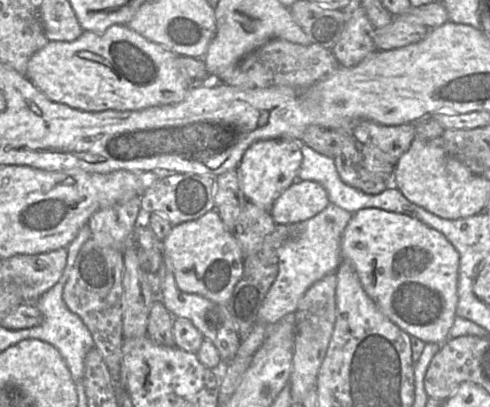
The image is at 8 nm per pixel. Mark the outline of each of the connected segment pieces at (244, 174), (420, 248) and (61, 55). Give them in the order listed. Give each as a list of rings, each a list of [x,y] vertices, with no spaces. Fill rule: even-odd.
[[[291,138],[265,139],[252,143],[237,166],[239,183],[246,199],[270,213],[273,202],[298,180],[303,158],[301,145],[304,144]]]
[[[365,208],[353,214],[341,239],[341,260],[351,264],[366,295],[389,320],[424,343],[443,344],[456,317],[459,254],[439,231],[405,214]]]
[[[115,24],[103,33],[84,31],[70,42],[48,41],[28,61],[26,77],[51,101],[86,112],[137,111],[181,102],[192,86],[179,67],[179,57],[165,47],[135,32],[126,24]]]

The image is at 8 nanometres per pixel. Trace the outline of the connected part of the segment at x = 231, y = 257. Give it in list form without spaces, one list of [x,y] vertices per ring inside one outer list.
[[[215,209],[198,219],[172,226],[161,241],[161,247],[164,257],[170,261],[175,283],[181,291],[227,304],[242,277],[244,255],[233,232],[225,227]]]

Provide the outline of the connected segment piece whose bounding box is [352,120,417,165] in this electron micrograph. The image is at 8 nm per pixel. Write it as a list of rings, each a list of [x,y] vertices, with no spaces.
[[[369,120],[359,122],[353,128],[352,135],[359,145],[378,147],[390,157],[394,165],[417,137],[414,123],[385,126]]]

